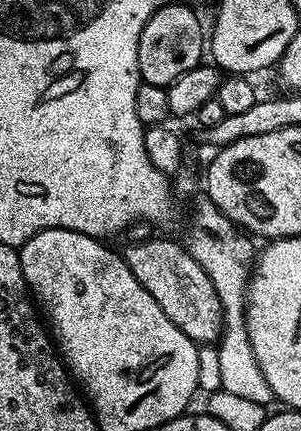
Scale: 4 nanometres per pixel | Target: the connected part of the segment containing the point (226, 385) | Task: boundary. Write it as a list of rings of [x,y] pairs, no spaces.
[[[202,199],[198,203],[197,226],[193,229],[193,238],[187,241],[187,248],[190,255],[195,259],[195,263],[199,263],[199,267],[203,267],[203,271],[207,271],[211,283],[215,283],[215,295],[219,295],[219,303],[223,307],[225,327],[221,331],[221,339],[216,346],[216,349],[218,348],[217,377],[221,380],[220,388],[239,396],[240,399],[250,400],[252,404],[269,407],[271,403],[274,404],[275,398],[267,379],[263,377],[263,371],[259,367],[255,351],[251,349],[251,339],[245,322],[245,295],[249,291],[249,278],[255,268],[255,249],[253,253],[252,243],[254,244],[242,230],[234,225],[231,219],[227,219],[227,215],[223,215],[223,211],[219,211],[219,207],[215,207],[213,201]]]

